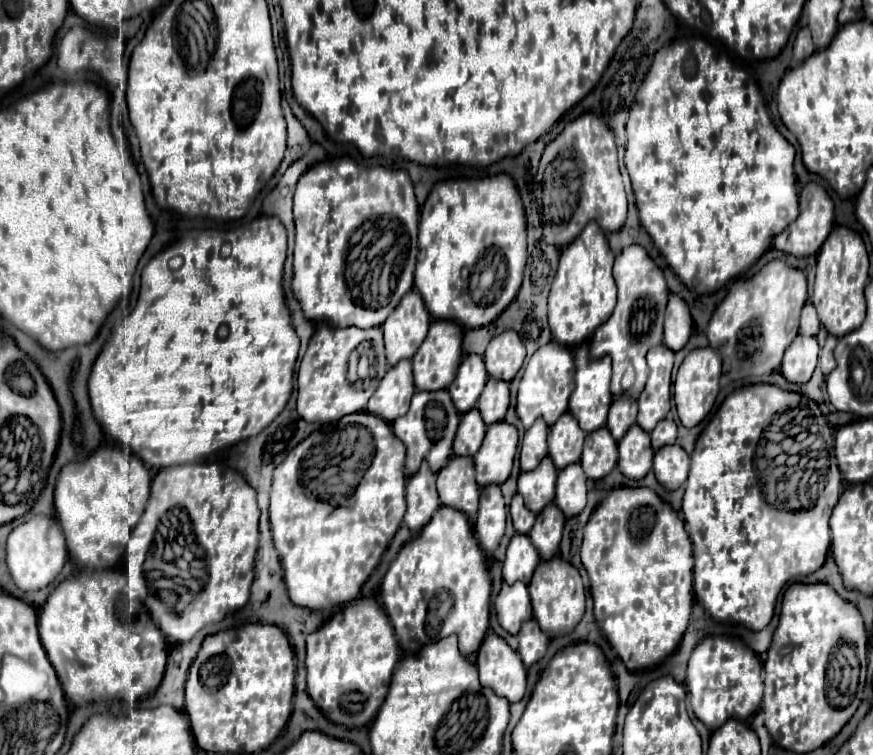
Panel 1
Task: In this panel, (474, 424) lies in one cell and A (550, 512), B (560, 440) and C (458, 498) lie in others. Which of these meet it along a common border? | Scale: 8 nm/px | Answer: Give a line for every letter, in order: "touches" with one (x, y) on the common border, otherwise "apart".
A: apart
B: apart
C: touches (463, 455)

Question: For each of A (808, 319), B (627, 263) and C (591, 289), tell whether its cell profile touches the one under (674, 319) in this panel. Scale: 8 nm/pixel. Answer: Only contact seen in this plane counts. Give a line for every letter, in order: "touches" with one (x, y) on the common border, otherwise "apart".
A: apart
B: touches (663, 317)
C: apart

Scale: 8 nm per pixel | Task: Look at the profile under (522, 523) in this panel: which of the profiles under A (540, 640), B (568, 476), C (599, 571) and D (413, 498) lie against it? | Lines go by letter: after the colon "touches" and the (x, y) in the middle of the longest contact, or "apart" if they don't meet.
A: apart
B: apart
C: apart
D: apart

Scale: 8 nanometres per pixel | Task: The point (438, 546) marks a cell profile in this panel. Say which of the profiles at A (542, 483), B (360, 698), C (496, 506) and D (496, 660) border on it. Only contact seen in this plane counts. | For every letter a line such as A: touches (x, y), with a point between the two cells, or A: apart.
A: apart
B: touches (391, 624)
C: touches (477, 541)
D: touches (480, 642)

